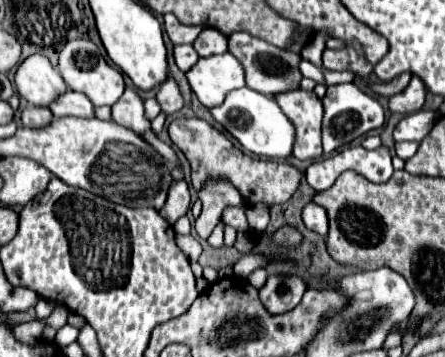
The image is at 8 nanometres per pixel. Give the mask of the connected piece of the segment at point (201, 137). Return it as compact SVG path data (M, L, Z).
M175 119L169 125L169 137L171 141L185 153L185 157L191 163L191 183L195 191L199 191L209 179L227 179L243 197L247 207L253 207L257 203L265 205L279 205L285 203L293 197L297 191L301 179L305 177L303 169L297 169L289 163L277 163L277 161L265 161L265 159L255 159L245 153L241 153L233 143L213 129L209 123L201 119Z

